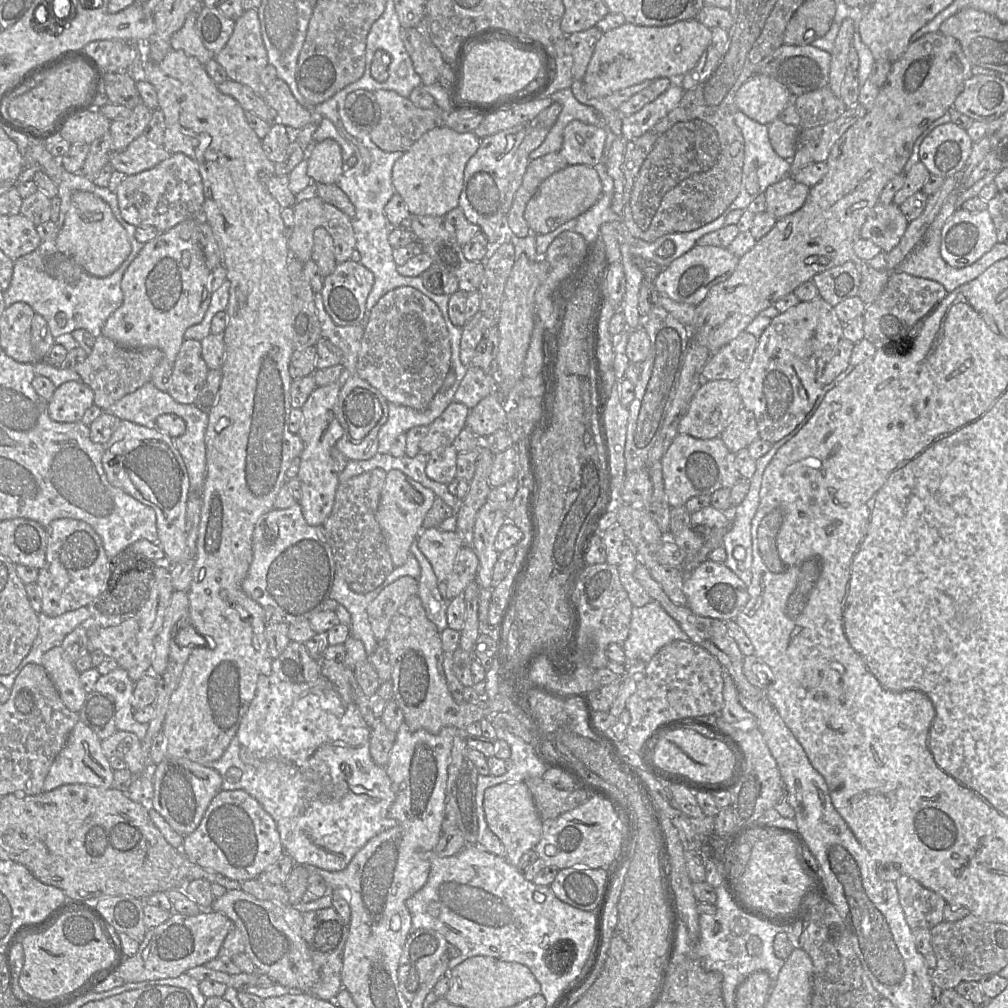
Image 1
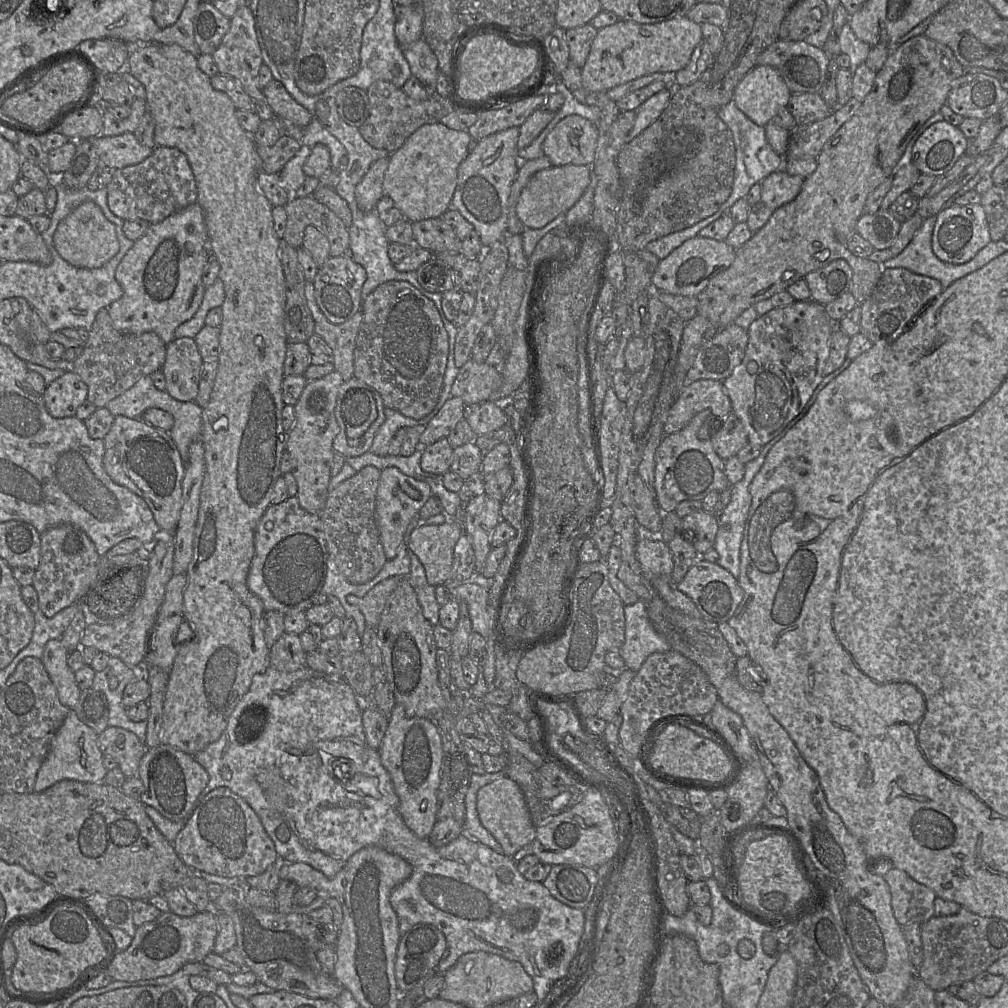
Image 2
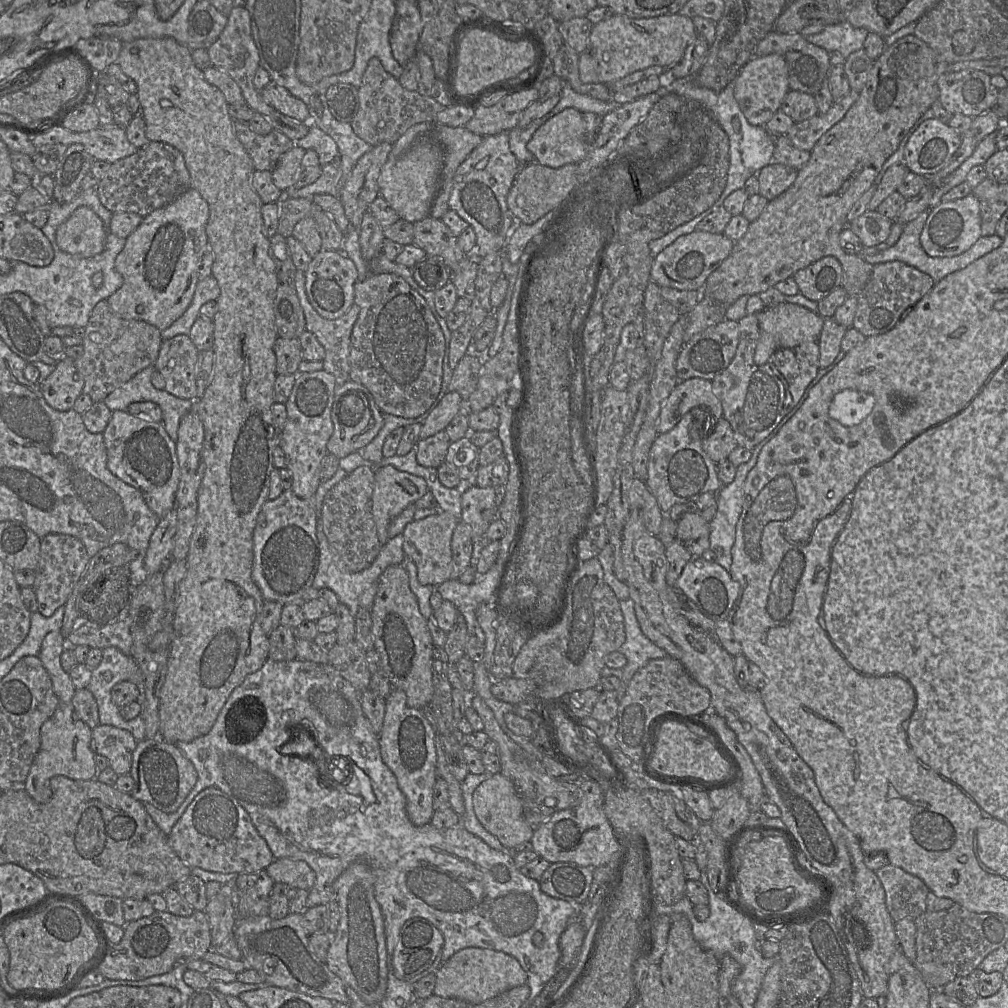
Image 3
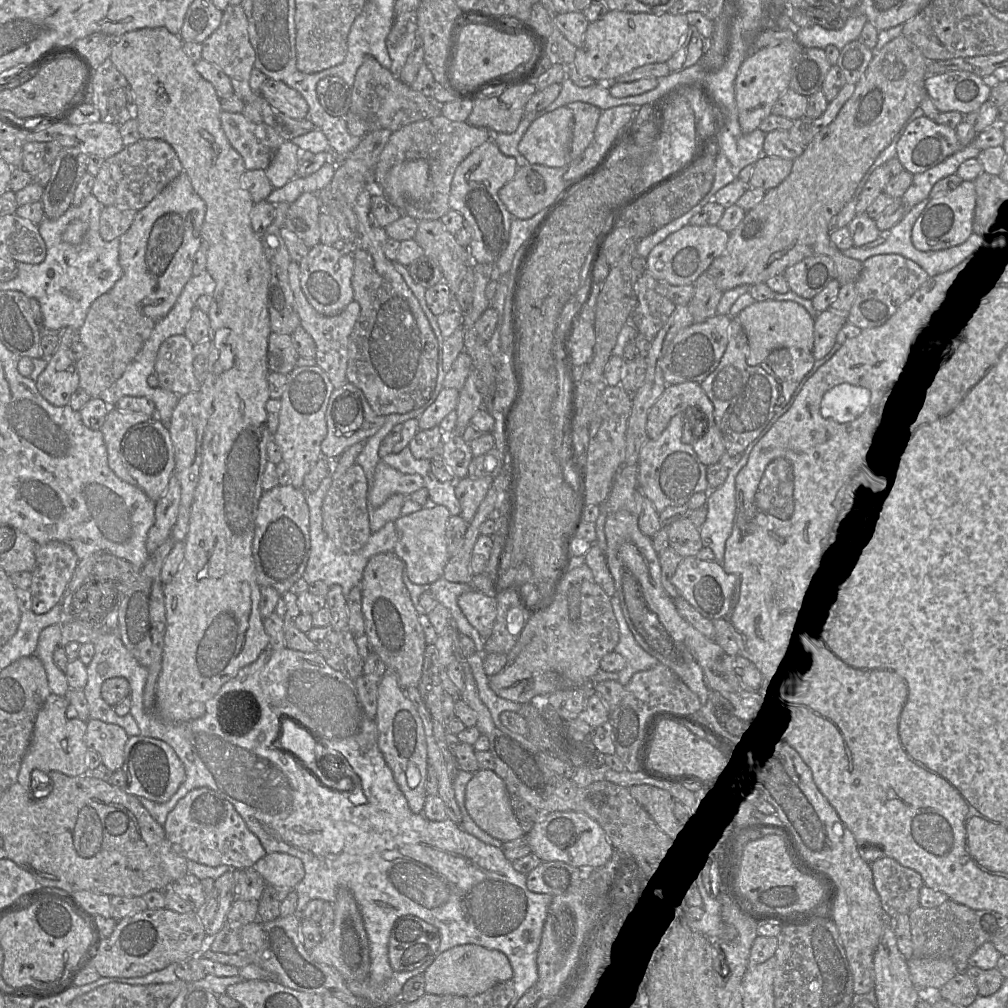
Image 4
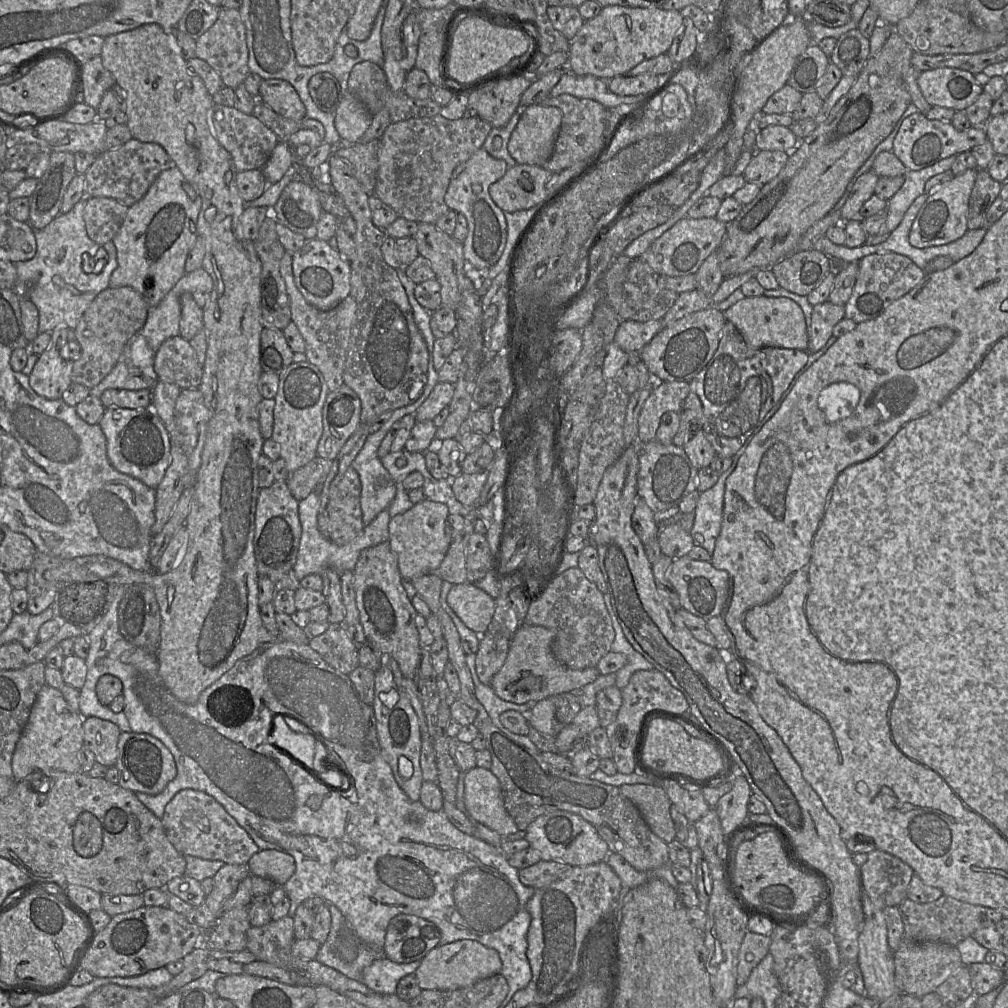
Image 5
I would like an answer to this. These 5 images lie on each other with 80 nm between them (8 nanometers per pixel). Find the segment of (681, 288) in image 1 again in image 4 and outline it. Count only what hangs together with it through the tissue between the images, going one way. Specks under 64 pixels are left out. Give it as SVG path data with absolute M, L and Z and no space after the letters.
M689 223L651 250L646 257L647 269L657 281L675 286L694 285L697 278L725 251L728 240L729 233L718 225L697 226Z

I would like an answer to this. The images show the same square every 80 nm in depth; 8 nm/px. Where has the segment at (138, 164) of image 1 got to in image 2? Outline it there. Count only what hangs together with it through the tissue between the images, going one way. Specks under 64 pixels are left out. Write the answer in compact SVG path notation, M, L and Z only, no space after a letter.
M133 133L99 135L83 141L90 141L95 146L102 165L114 169L138 164L153 152L152 148L140 144Z

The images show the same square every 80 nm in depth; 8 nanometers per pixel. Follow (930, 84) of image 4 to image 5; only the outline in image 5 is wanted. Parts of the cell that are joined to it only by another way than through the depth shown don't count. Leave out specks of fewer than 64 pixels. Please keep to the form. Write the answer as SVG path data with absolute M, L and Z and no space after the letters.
M938 68L917 75L919 89L931 106L963 111L984 92L974 74L958 68Z

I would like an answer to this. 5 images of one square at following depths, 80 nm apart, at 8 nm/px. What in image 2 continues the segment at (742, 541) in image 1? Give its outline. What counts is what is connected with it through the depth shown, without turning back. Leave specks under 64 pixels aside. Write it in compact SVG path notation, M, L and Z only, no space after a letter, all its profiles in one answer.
M777 436L771 440L768 444L762 446L761 452L757 458L745 463L745 473L743 478L732 485L731 499L729 504L725 507L722 513L718 516L718 531L715 538L714 549L719 554L717 564L729 571L736 579L739 576L740 567L740 546L743 539L743 533L745 528L745 522L748 516L748 512L751 506L752 498L749 492L749 485L753 480L754 476L759 472L762 467L766 455L771 447L779 440L782 436Z

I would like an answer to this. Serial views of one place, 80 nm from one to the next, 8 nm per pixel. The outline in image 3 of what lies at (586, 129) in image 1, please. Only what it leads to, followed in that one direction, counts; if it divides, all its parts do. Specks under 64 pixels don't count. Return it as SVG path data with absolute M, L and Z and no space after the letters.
M566 108L555 114L535 131L527 143L527 149L533 154L536 162L552 168L582 161L589 151L582 113L575 108Z

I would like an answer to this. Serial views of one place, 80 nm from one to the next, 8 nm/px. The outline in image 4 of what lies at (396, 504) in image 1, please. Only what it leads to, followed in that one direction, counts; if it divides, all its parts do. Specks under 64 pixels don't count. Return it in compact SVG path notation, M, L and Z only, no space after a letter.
M381 461L374 472L373 486L368 493L369 506L378 508L391 496L402 494L409 497L424 487L424 480L419 474L404 474Z

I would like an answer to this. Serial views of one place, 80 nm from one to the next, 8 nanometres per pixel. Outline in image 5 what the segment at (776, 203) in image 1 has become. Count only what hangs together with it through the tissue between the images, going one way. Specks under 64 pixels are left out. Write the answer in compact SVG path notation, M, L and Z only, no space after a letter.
M760 150L752 157L744 172L746 182L764 185L785 167L789 154L784 151Z

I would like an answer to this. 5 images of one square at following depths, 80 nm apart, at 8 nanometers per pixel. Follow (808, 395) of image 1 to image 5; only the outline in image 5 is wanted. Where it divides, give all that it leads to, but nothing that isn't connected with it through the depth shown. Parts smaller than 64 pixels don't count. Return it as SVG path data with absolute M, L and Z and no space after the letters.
M732 323L724 325L712 359L688 382L701 400L704 414L701 430L717 456L732 457L748 444L779 409L802 374L799 372L806 366L808 357L807 351L798 349L751 348Z

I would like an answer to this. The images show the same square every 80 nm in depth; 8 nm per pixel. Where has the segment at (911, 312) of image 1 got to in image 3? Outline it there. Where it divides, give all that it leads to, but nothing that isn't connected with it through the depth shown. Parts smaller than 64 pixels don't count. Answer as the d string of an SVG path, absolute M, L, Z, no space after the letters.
M901 261L874 264L867 284L857 295L853 327L866 337L889 332L935 283L930 275Z

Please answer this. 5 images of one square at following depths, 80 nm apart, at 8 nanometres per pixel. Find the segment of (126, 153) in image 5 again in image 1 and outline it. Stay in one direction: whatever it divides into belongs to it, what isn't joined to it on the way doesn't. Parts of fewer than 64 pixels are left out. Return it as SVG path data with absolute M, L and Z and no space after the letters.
M182 153L171 154L167 159L150 170L125 176L116 190L121 217L135 227L152 226L160 232L193 218L203 218L203 183L197 164Z

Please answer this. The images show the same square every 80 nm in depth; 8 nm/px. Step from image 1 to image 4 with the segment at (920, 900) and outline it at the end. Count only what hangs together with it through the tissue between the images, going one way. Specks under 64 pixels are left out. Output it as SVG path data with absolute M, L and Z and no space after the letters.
M883 856L871 864L873 882L889 916L909 914L920 906L921 875L895 859Z

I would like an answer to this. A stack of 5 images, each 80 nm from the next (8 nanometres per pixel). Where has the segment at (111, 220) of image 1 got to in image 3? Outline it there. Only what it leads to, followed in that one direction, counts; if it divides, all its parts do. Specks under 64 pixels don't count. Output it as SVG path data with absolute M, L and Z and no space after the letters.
M77 208L56 230L56 243L63 251L90 258L105 249L107 231L101 218L90 208Z

